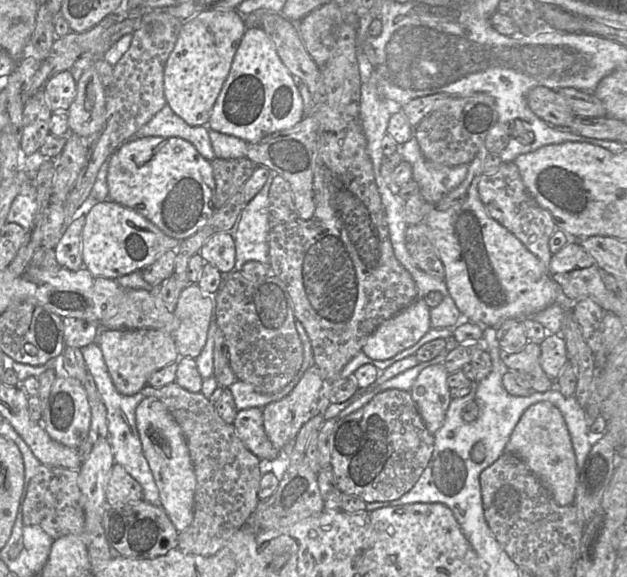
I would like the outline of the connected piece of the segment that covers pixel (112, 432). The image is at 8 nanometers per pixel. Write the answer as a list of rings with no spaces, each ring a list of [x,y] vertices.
[[[97,342],[81,348],[81,351],[88,372],[92,375],[100,398],[107,409],[108,437],[106,437],[106,439],[109,440],[111,445],[115,463],[121,465],[126,472],[140,484],[143,489],[143,500],[160,507],[159,490],[155,484],[149,464],[143,454],[136,426],[135,410],[138,404],[146,397],[140,392],[132,396],[126,396],[117,391],[108,372],[101,348]]]

